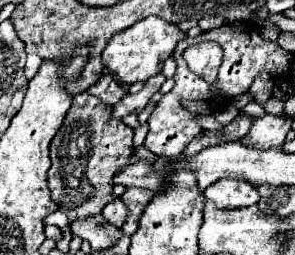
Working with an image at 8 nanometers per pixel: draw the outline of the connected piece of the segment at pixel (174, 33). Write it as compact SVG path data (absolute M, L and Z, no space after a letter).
M149 16L139 20L137 24L133 24L131 28L127 28L125 32L115 34L107 48L103 50L103 64L107 68L109 74L113 74L121 84L131 86L133 82L145 82L147 78L155 76L161 72L163 62L167 58L171 58L175 46L179 44L179 40L183 40L187 34L181 32L175 24L161 20L159 16Z

